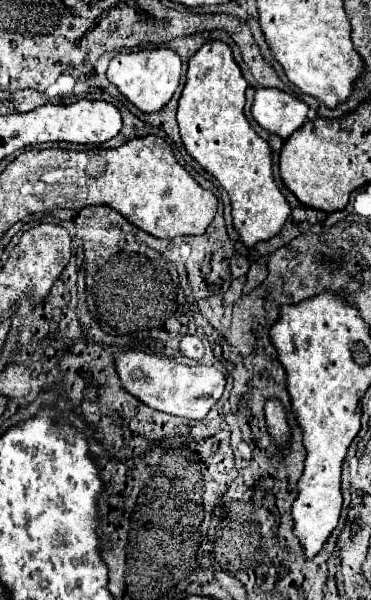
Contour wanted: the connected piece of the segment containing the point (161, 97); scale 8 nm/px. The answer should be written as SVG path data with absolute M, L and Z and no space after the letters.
M147 49L137 53L119 53L111 59L107 79L143 113L161 111L173 97L181 77L181 59L173 49Z

